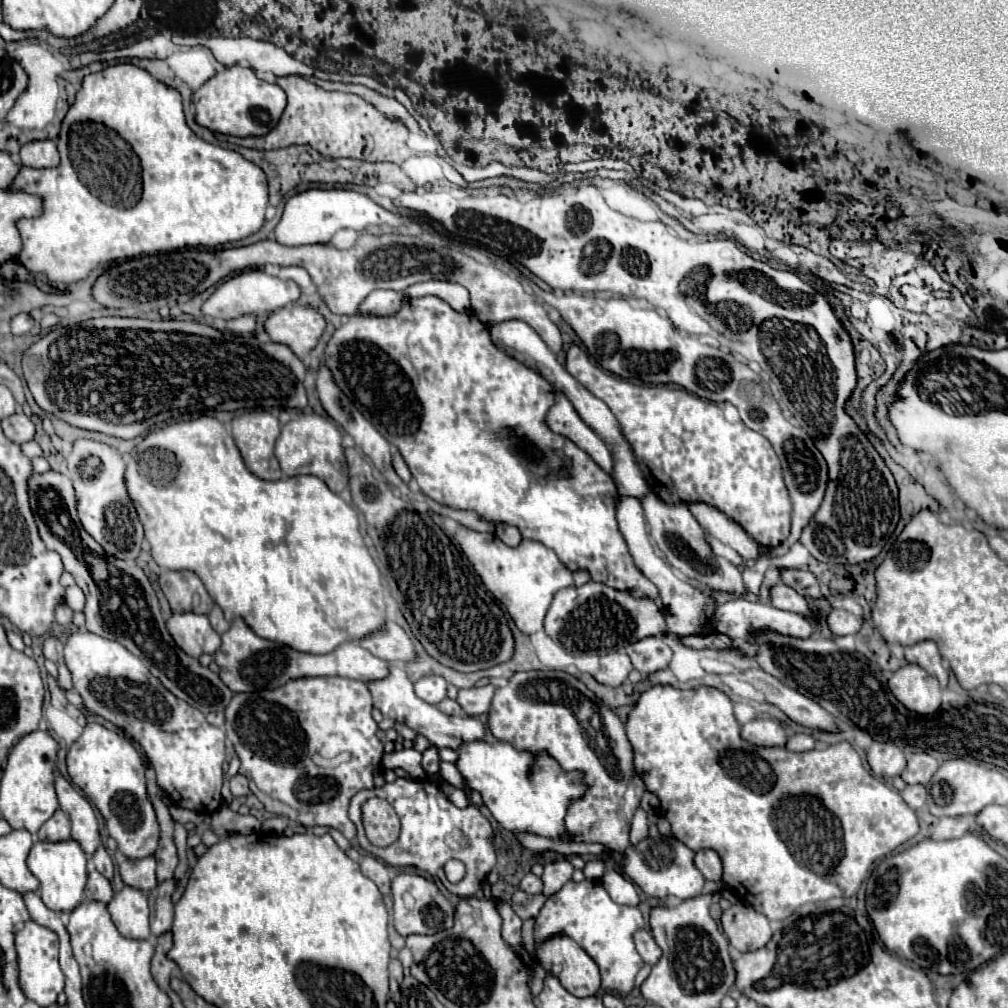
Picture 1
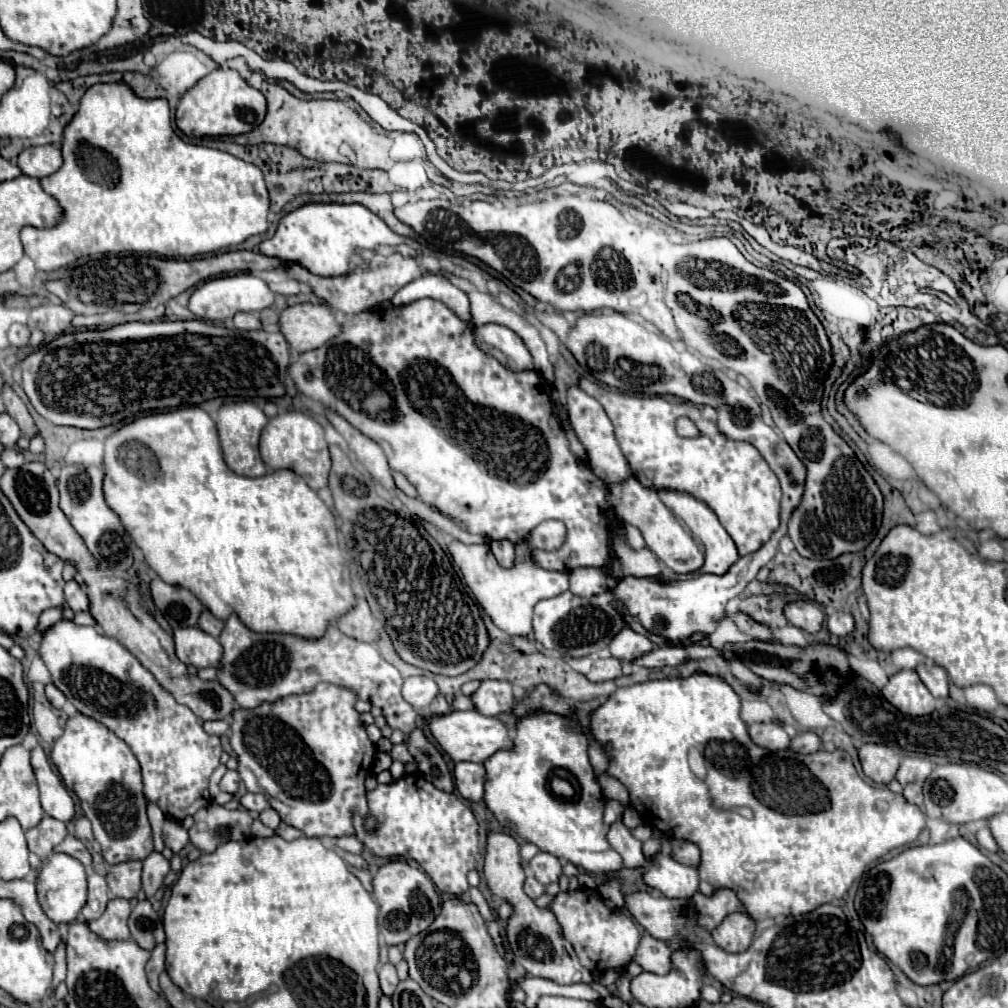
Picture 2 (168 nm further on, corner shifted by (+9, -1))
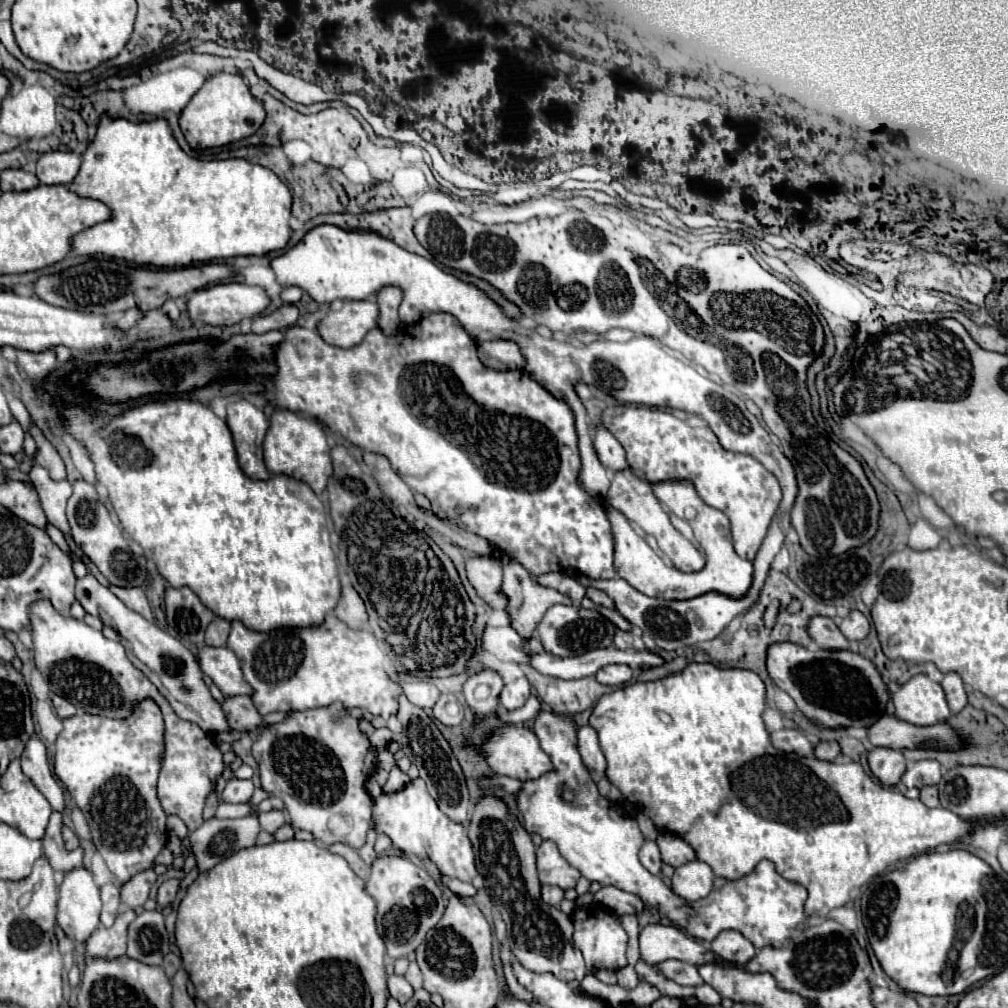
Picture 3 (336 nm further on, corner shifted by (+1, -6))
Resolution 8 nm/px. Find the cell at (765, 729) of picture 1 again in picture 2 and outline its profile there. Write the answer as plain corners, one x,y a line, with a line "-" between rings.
749,724
747,726
751,740
767,750
785,750
791,742
791,738
787,736
787,732
783,730
781,724

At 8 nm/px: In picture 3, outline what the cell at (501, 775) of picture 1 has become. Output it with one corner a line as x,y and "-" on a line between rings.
543,711
535,719
535,735
539,735
539,743
541,743
543,751
547,751
547,755
551,755
551,761
555,763
555,771
551,771
551,775
543,775
543,779
535,779
531,783
525,783
523,791
517,795
519,811
523,815
523,825
529,833
539,833
543,839
555,841
561,857
569,865
579,869
585,879
599,881
601,885
615,885
623,891
629,891
629,893
637,895
643,903
659,909
673,925
681,927
689,937
693,937
701,943
707,943
707,945
721,931
735,929
743,937
747,937
757,949
763,949
767,945
783,947
783,943
791,937
791,933
799,925
807,925
809,917
803,909
805,899
807,899
807,889
799,883
783,879
775,871
775,865
767,859
763,859
753,869
753,873
749,873
741,879
735,879
735,881
727,881
721,889
713,889
705,899
701,899
697,903
689,903
689,901
681,899
679,895
673,893
673,889
659,875
649,873
639,861
639,849
641,849
645,839
639,831
637,821
625,813
621,803
611,803
609,799
603,799
599,795
595,783
591,783
591,775
587,775
587,769
583,767
583,761
579,759
579,751
575,751
575,727
577,725
573,721
561,719
555,713
545,713

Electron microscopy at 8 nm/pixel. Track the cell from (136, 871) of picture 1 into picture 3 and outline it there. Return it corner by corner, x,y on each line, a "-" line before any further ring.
153,869
141,871
135,877
131,877
127,883
121,885
123,905
127,905
131,909
143,907
143,903
149,899
149,891
151,891
151,885
155,885
155,881
157,881
157,875

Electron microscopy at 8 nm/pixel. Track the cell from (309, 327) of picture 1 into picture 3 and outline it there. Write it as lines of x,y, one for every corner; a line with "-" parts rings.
347,301
343,309
329,311
319,323
317,331
323,341
335,347
355,347
367,335
367,331
377,327
379,305
369,301

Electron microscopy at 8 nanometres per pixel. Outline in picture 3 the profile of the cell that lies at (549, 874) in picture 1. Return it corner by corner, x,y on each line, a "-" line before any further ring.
541,841
535,855
539,881
543,885
557,885
561,889
573,889
577,885
581,873
561,857
553,841

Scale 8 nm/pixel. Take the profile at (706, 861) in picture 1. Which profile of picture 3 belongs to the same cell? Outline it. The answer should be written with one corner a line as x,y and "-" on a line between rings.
659,833
657,845
661,849
663,863
667,863
671,867
681,867
683,863
689,863
695,859
695,851
679,835

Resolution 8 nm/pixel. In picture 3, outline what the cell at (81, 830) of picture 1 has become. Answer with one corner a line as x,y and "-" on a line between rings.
31,737
25,745
25,751
19,757
19,761
21,761
23,773
45,795
45,799
51,803
51,807
55,811
63,811
63,789
51,773
45,745
37,737

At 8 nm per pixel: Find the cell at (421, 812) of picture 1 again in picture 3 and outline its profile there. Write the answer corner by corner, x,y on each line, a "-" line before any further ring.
423,779
409,781
401,791
397,793
383,793
375,799
373,815
377,819
377,831
391,837
395,847
399,847
405,855
417,855
419,859
431,859
443,875
461,879
471,883
477,875
475,867
475,855
471,841
467,839
467,831
463,825
447,819
427,793
427,787

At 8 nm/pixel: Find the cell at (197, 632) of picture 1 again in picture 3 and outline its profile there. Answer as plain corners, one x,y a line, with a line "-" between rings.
201,647
199,665
225,697
253,695
253,687
243,679
239,659
227,647

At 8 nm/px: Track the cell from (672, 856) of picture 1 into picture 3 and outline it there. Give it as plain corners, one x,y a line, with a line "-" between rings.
695,859
695,861
685,863
675,869
671,887
679,897
683,897
687,901
699,901
711,893
713,879
715,879
715,875
713,875
711,867
707,863

